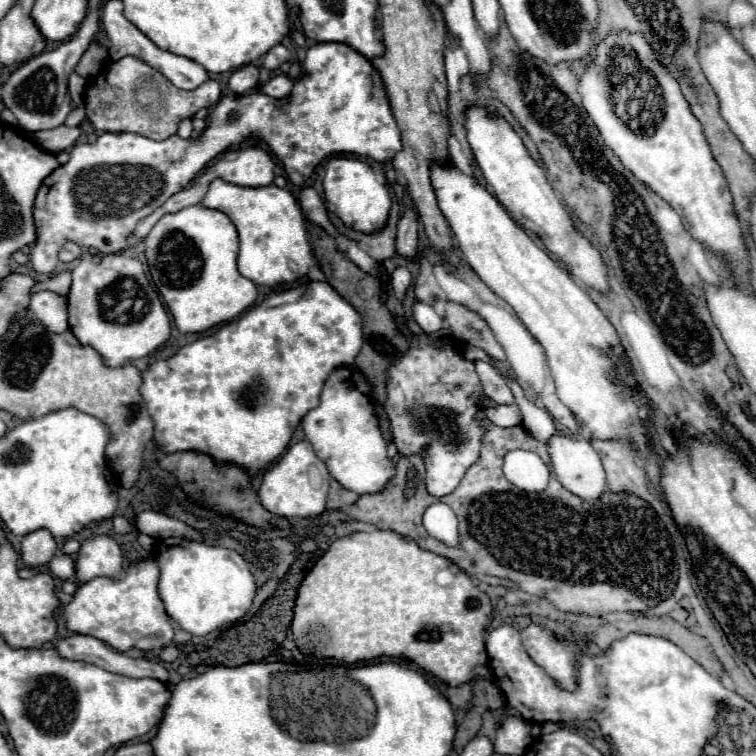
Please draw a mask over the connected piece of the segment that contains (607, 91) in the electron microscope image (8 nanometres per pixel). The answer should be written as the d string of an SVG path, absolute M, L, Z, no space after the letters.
M616 30L610 32L594 48L594 60L586 64L586 70L578 80L578 92L604 144L614 152L614 156L622 162L622 166L630 170L648 188L652 188L658 196L662 196L682 216L690 236L700 240L708 250L724 254L730 264L738 264L740 266L738 282L746 282L748 254L744 248L740 224L734 214L732 196L726 186L726 178L718 162L712 158L710 146L702 132L702 124L690 112L690 104L682 96L678 80L666 70L666 66L658 62L650 42L640 32L630 32L630 34L622 34Z

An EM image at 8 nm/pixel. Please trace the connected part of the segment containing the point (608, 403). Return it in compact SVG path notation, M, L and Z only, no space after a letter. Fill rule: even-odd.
M450 162L432 164L430 178L438 206L470 268L490 290L514 308L524 326L544 346L558 398L572 410L590 438L632 438L646 448L644 432L634 426L622 428L622 424L630 418L646 420L648 408L644 406L644 398L636 392L610 380L614 358L622 356L622 348L612 324L590 300L586 290L578 286L548 252L534 244L478 178L464 174Z

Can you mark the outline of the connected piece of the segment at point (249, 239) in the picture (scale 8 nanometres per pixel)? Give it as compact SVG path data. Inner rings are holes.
M214 180L202 200L202 206L216 208L234 222L240 234L238 272L254 284L268 288L294 284L304 278L316 262L304 230L304 214L296 198L276 184L266 188L238 188L224 180Z

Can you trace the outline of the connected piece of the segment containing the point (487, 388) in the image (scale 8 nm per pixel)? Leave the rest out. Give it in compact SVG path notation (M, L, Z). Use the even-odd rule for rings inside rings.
M476 360L476 372L480 376L480 382L484 386L484 392L488 398L492 398L498 404L514 404L514 396L506 384L506 380L498 374L496 368L492 368L486 362Z

